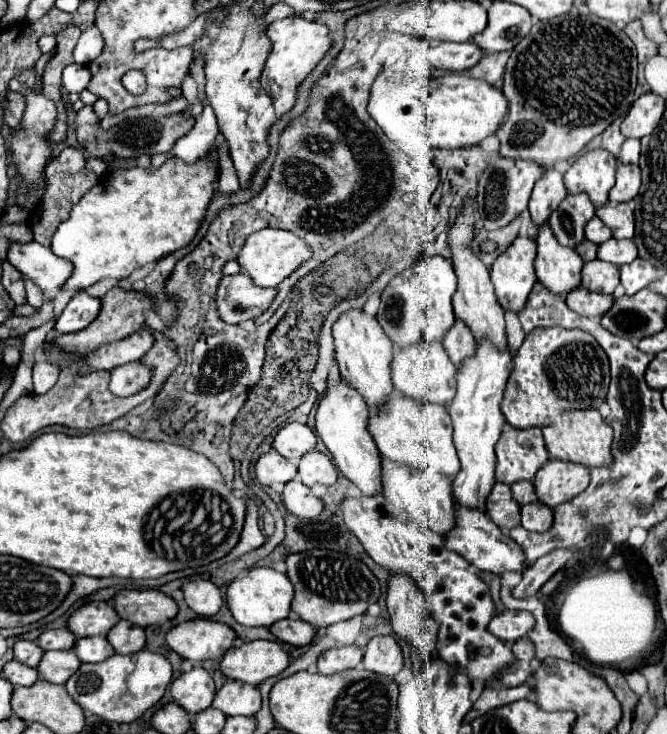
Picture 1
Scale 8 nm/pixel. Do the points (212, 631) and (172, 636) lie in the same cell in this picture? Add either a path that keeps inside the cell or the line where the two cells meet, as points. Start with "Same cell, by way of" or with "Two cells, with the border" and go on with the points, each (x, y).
Same cell, by way of (209, 637)

